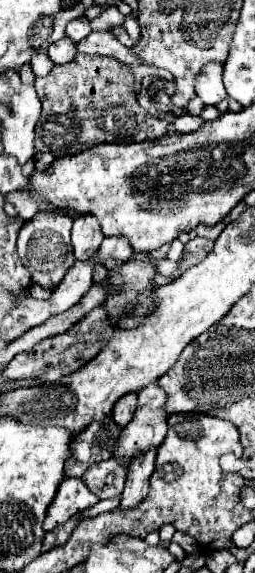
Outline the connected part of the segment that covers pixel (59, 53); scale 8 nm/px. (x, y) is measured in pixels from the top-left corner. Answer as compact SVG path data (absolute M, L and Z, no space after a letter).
M63 38L61 42L51 44L51 46L49 46L49 50L47 50L47 56L51 56L53 64L69 62L75 54L77 54L77 50L75 50L75 42L71 42L69 38Z

